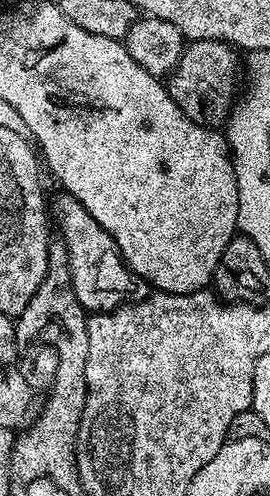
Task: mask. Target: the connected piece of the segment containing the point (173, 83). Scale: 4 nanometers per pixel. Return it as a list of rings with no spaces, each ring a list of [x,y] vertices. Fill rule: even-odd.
[[[196,38],[184,45],[181,60],[177,60],[167,75],[165,85],[177,108],[181,108],[189,120],[202,126],[219,128],[231,117],[237,101],[237,91],[240,89],[241,58],[238,56],[240,57],[236,47],[230,42],[221,42],[218,38]]]

